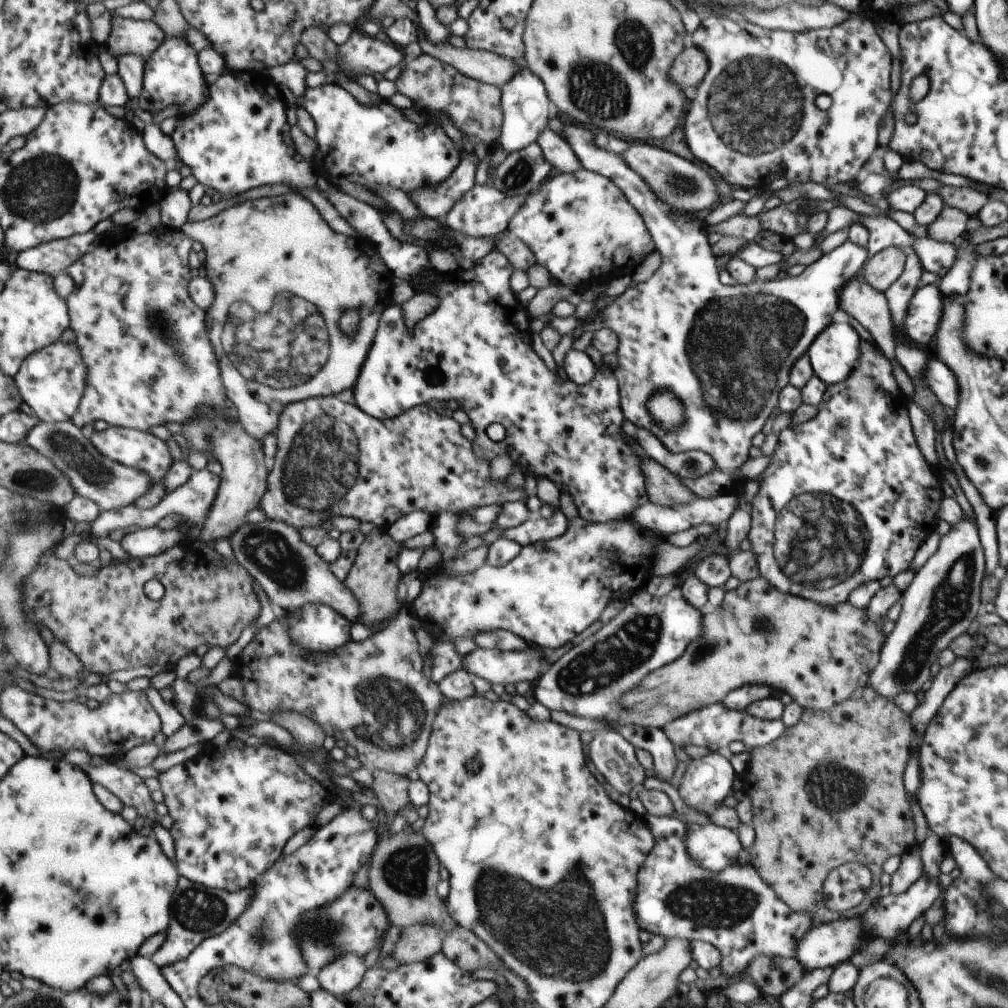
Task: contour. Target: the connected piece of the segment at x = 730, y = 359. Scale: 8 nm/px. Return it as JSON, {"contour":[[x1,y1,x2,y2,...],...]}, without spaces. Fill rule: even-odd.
{"contour":[[562,124,562,135,569,145,569,148,573,151,573,154,580,160,580,166,583,169,588,169,591,172,600,173,601,176,608,177,609,180,613,181,613,184,617,185,617,188,620,188,620,191,624,193,627,199,637,209,637,212,643,217,644,224,648,227,648,231,652,233,653,244,656,244,661,262,648,280,627,287,621,295,615,297,613,303,603,310,591,324,585,324,585,321,588,321,588,318,576,320,574,317,559,318,551,314,552,316,547,316,547,325,551,325,551,328,557,330,561,336,567,332,571,332,573,328,577,326,581,326,583,332,608,328,617,335,618,345,615,354,617,356,618,364,613,370,613,374,615,380,619,383,619,403,621,412,625,412,624,420,629,420,629,422,634,424,637,429,648,430,653,436,657,437,657,440,659,440,669,452,701,451,702,453,707,453,707,426,703,426,703,406,709,410,709,414,711,414,713,420,717,420,717,422,727,420,727,422,732,424,733,430,737,430,737,432,733,432,733,436,737,436,737,440,735,440,735,444,731,444,731,446,737,446,737,448,739,448,739,446,741,446,741,444,739,444,741,440,743,440,743,448,749,446,749,438,753,438,754,434,761,431,761,427,769,422,771,410,778,406,780,390,788,384,788,374,791,368,795,366,796,360,807,352,813,339,815,339,821,331,824,331,825,328,829,326,829,323,832,323,831,316,837,312,837,309,840,309,840,292,842,291,842,288,847,281,856,276,857,272,865,263,865,260,867,260,867,251,865,247,845,241,837,248,823,253,815,262,807,264,803,272,798,276,785,276,783,278,775,277,770,280,760,280,755,278,755,280,751,281,749,284,740,285,736,283,729,286,723,286,723,284,717,280,717,268,715,268,713,258,707,258,707,256,711,256,711,252,709,252,709,244,707,244,707,234,703,232,703,223,705,223,704,218,689,218,689,215,681,212,673,214,673,212,669,210,670,206,665,201,662,201,656,193,652,191,652,188,649,188,649,185,632,168,628,167,628,164,624,163,621,155,607,152,594,143,594,135,591,133,590,128,574,124],[657,389,671,391,683,403,686,422,673,432,664,431,660,426,657,426,646,411,646,400,651,396,651,393]]}

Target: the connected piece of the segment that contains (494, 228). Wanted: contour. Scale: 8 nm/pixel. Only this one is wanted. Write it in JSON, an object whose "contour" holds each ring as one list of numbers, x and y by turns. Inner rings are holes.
{"contour":[[473,185,461,198,451,207,451,210,440,220,441,223,444,224,444,226,448,229,451,228,451,230,455,230,455,232,460,232,460,234,464,235,465,237,495,237,499,232,503,233,503,230,507,228,507,225,509,224,509,221,512,220,512,218,517,214,517,211,520,210,521,205,524,203,524,200,526,199,526,196,529,193,525,195,515,195,515,196,507,196,506,194,503,194,502,192,499,192,495,187,491,186,484,186,484,185]]}

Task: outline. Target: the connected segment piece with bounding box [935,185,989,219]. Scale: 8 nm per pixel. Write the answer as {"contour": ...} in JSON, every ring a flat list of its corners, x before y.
{"contour":[[941,185,935,192,944,202,944,206,950,206,965,211,973,219,980,211,980,208,988,202,989,195,974,189,973,187,954,187,951,185]]}

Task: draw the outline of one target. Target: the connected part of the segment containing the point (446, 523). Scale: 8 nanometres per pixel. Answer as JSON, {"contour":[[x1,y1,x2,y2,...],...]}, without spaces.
{"contour":[[441,513,435,516,433,524,429,526,429,531,435,537,435,548,442,554,443,564,447,559,453,560,460,553,456,552,456,548,465,539,459,537,454,531,454,524,458,519,458,514]]}

